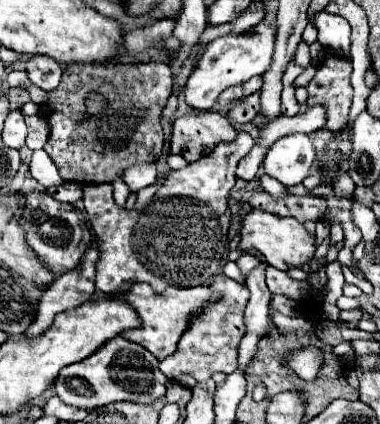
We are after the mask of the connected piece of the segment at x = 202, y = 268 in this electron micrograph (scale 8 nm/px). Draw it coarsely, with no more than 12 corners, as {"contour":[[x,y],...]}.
{"contour":[[253,137],[171,171],[141,209],[85,185],[97,291],[207,285]]}

